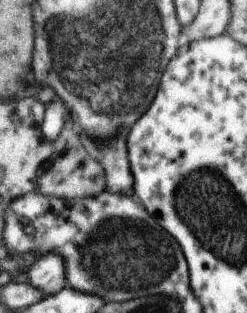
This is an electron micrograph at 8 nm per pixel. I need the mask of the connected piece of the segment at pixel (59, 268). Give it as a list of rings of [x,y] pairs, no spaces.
[[[55,253],[37,257],[20,279],[40,290],[45,297],[55,294],[65,286],[63,259]]]

